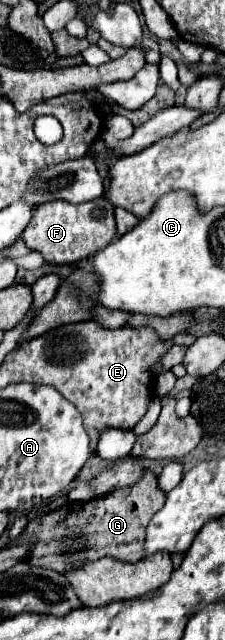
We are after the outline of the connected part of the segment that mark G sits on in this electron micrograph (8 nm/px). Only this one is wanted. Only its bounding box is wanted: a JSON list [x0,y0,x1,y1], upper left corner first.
[22,471,166,573]

